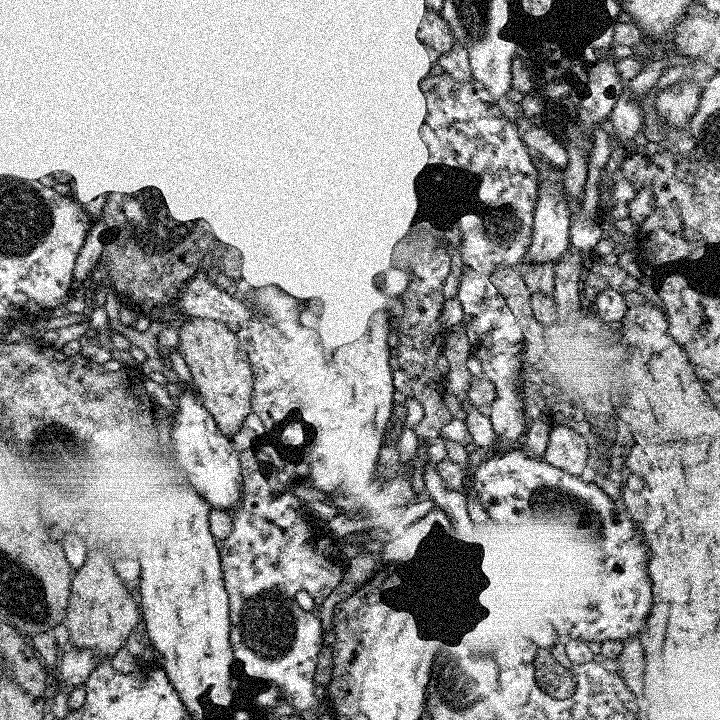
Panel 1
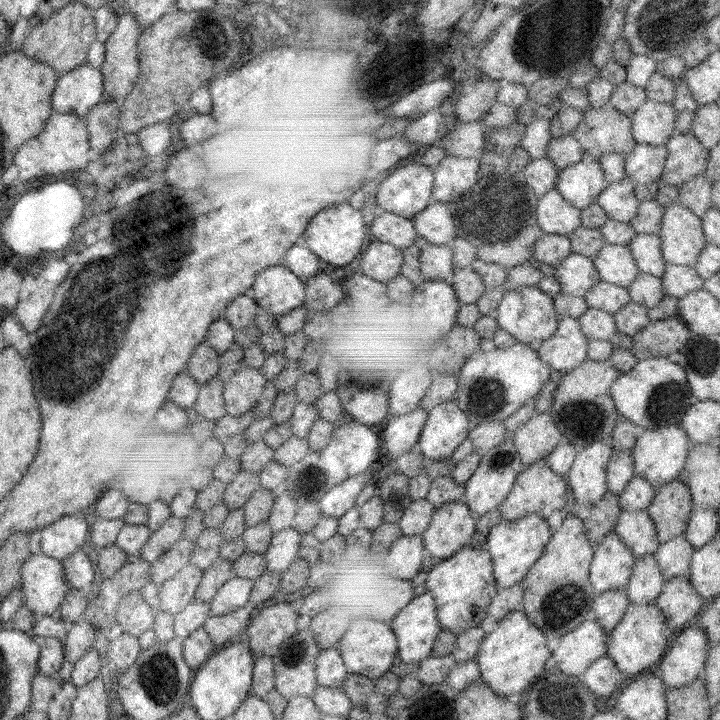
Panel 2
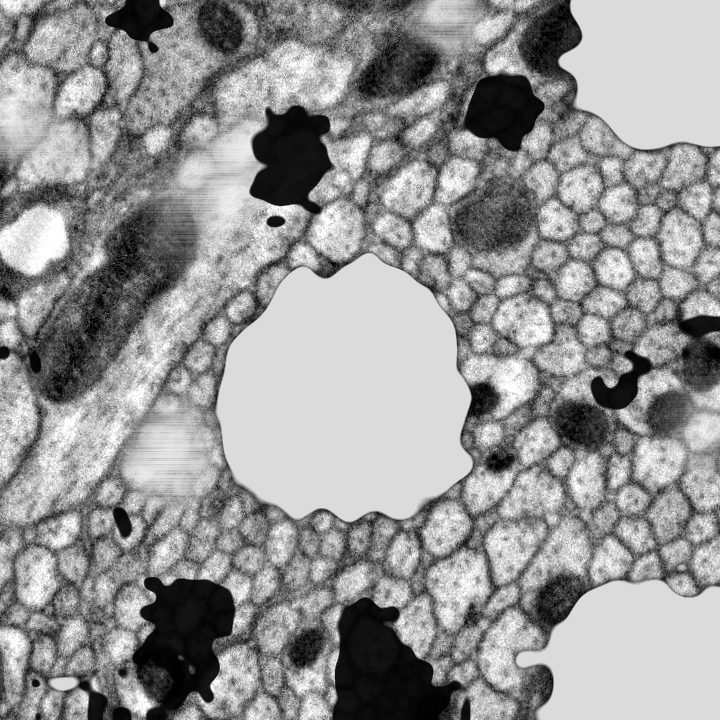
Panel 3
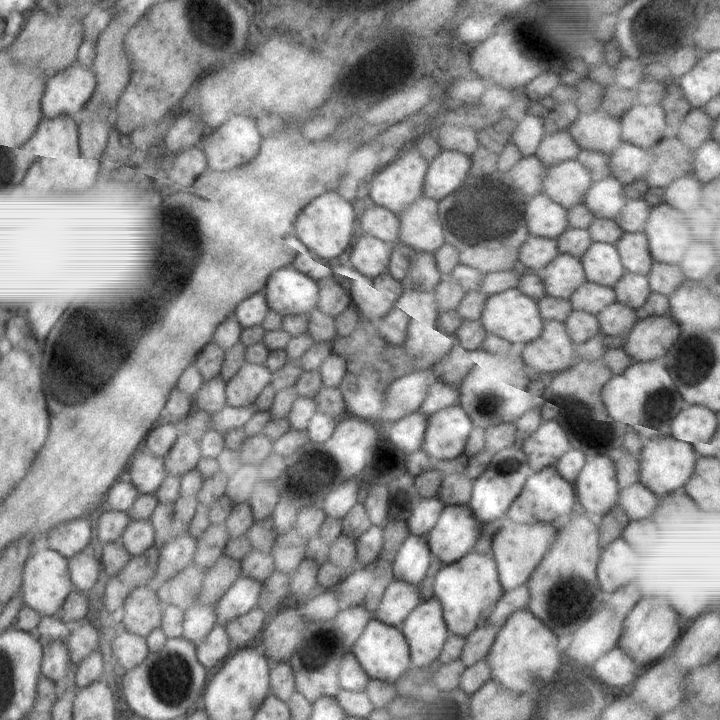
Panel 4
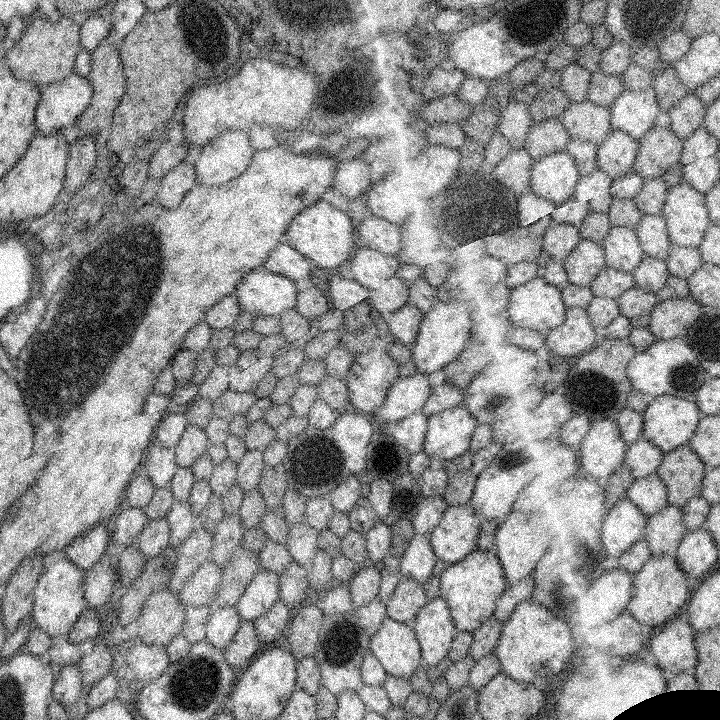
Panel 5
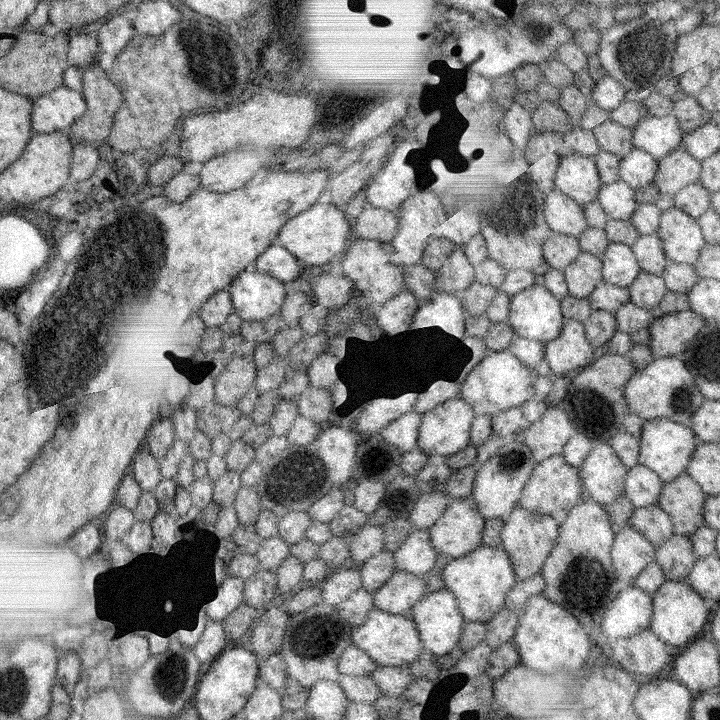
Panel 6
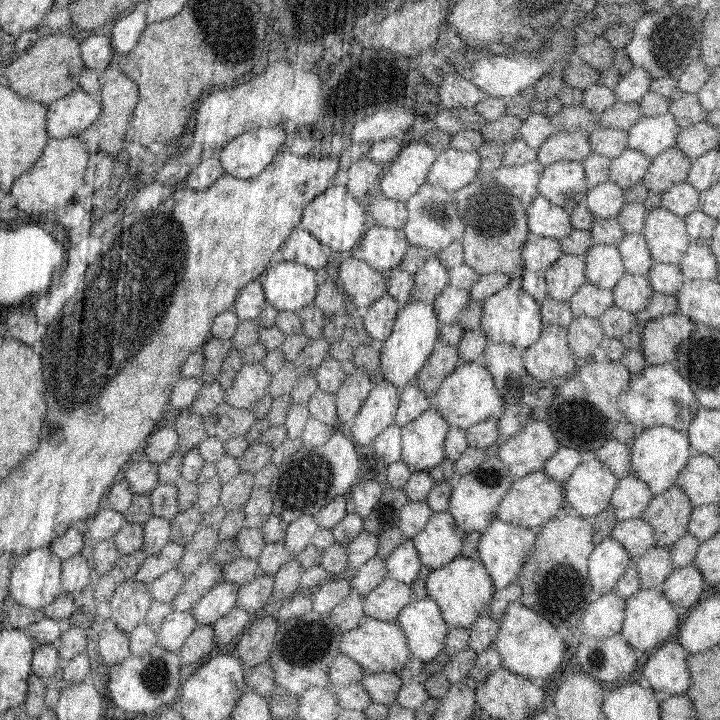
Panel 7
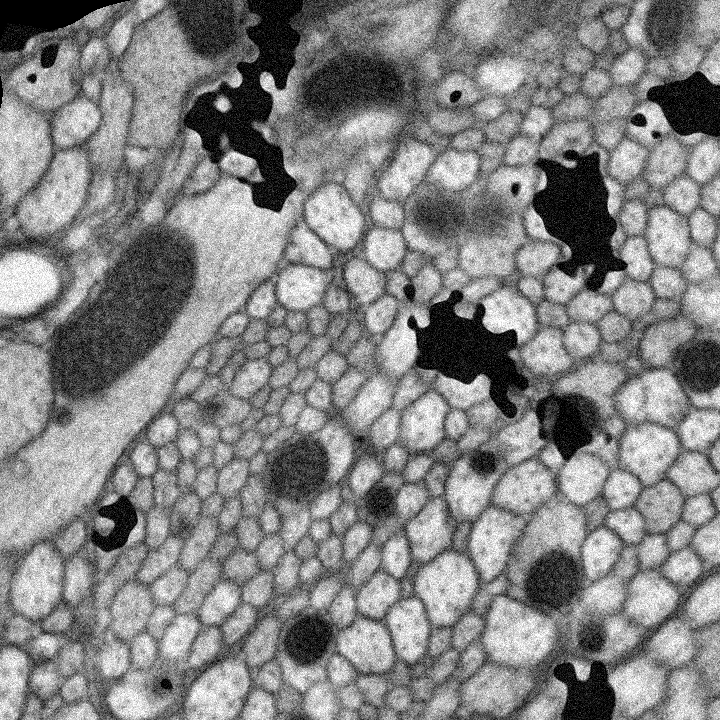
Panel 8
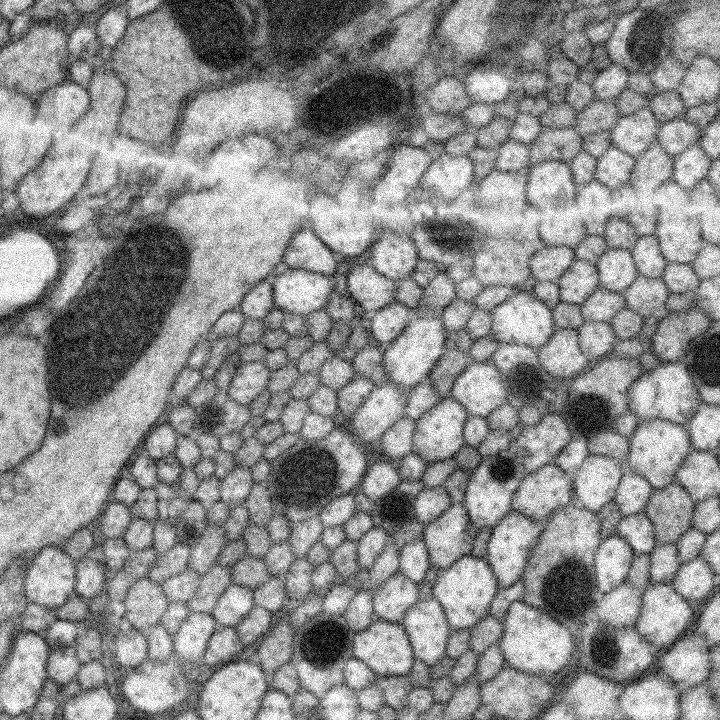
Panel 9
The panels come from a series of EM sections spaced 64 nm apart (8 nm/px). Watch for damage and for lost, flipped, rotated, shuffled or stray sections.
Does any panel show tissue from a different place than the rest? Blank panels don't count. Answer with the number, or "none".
1

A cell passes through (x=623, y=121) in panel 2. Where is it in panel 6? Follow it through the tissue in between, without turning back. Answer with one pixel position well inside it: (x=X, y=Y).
(x=611, y=137)

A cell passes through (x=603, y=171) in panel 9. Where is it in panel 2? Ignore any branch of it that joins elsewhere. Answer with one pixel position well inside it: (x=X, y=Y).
(x=644, y=164)

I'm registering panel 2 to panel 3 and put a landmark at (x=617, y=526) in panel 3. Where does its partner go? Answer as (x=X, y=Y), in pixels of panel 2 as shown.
(x=617, y=523)

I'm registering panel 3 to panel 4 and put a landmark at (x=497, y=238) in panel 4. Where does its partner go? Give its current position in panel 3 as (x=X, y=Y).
(x=507, y=242)

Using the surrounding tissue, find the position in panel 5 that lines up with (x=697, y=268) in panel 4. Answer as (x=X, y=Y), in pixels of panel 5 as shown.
(x=716, y=253)

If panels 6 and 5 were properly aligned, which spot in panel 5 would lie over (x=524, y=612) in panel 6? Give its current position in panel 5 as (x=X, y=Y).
(x=510, y=617)

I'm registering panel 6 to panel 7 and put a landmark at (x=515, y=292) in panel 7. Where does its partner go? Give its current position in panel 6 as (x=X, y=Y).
(x=537, y=291)

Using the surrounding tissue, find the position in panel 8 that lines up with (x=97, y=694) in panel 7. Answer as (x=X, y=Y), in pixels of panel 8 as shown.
(x=95, y=709)

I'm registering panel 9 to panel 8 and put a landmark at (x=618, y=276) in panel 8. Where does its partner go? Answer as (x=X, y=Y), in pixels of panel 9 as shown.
(x=631, y=274)

